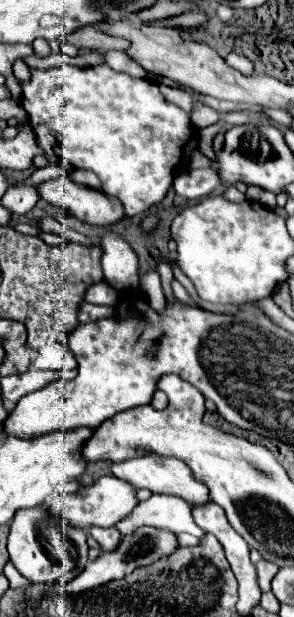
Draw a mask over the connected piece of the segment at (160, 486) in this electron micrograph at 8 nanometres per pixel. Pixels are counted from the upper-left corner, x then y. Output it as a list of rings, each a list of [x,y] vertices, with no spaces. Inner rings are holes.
[[[146,455],[146,457],[138,457],[138,459],[130,459],[130,461],[120,461],[112,465],[112,473],[118,479],[124,479],[128,483],[132,483],[134,487],[144,487],[150,489],[152,493],[160,493],[160,495],[178,495],[180,499],[186,499],[192,507],[202,507],[202,503],[210,501],[210,493],[206,491],[204,483],[198,483],[190,471],[190,467],[186,467],[186,463],[178,461],[178,459],[164,459],[158,455]]]

